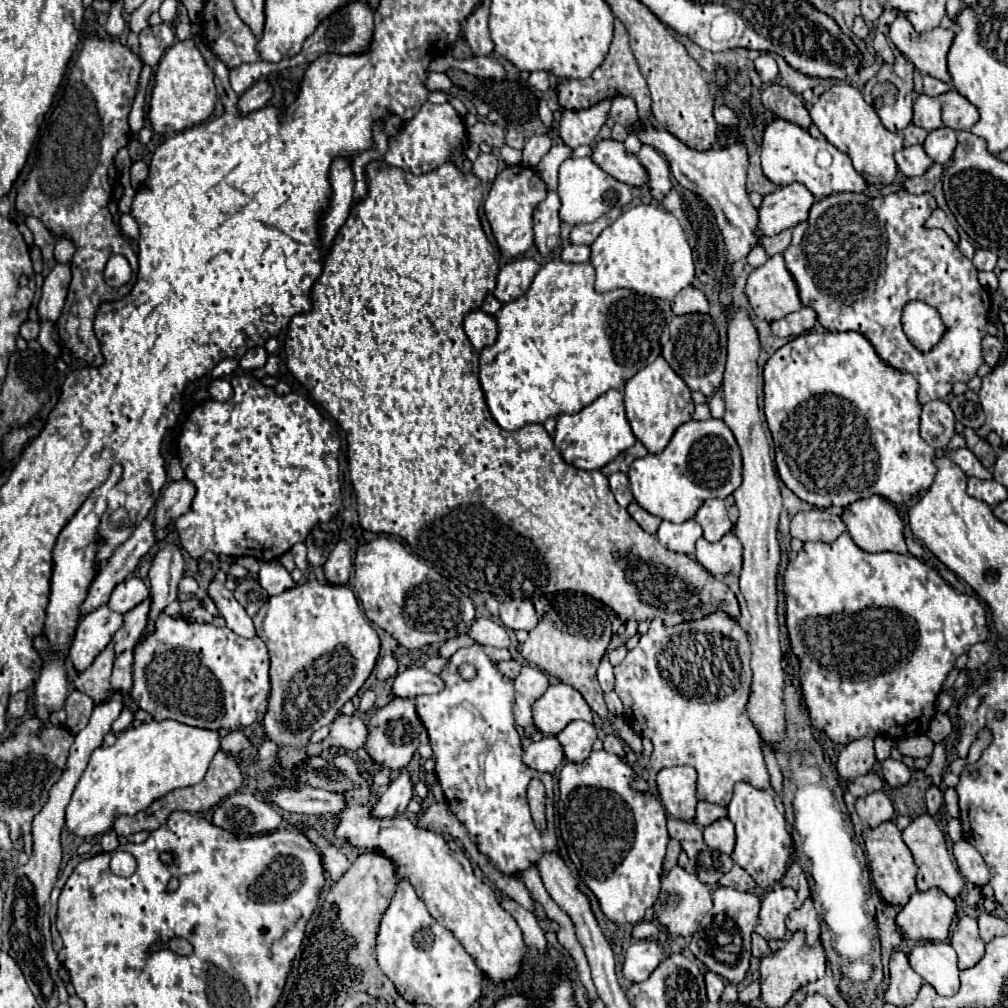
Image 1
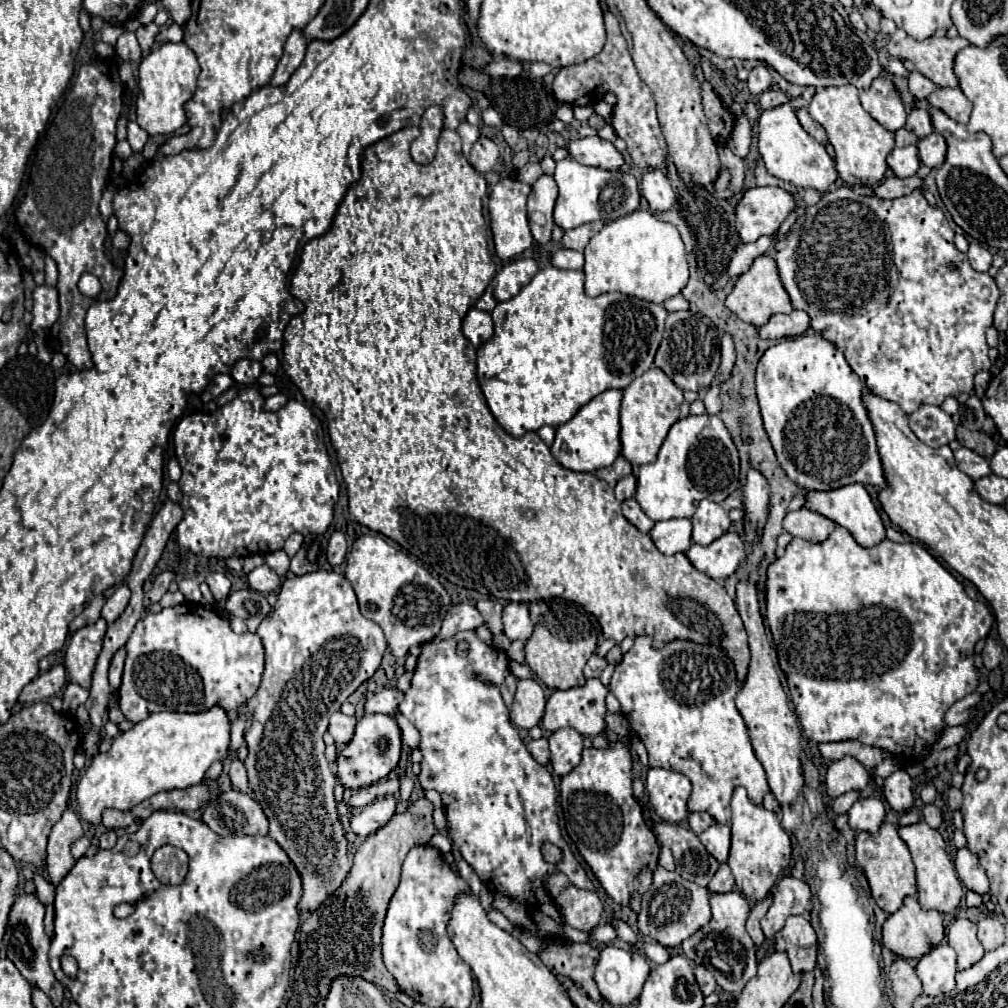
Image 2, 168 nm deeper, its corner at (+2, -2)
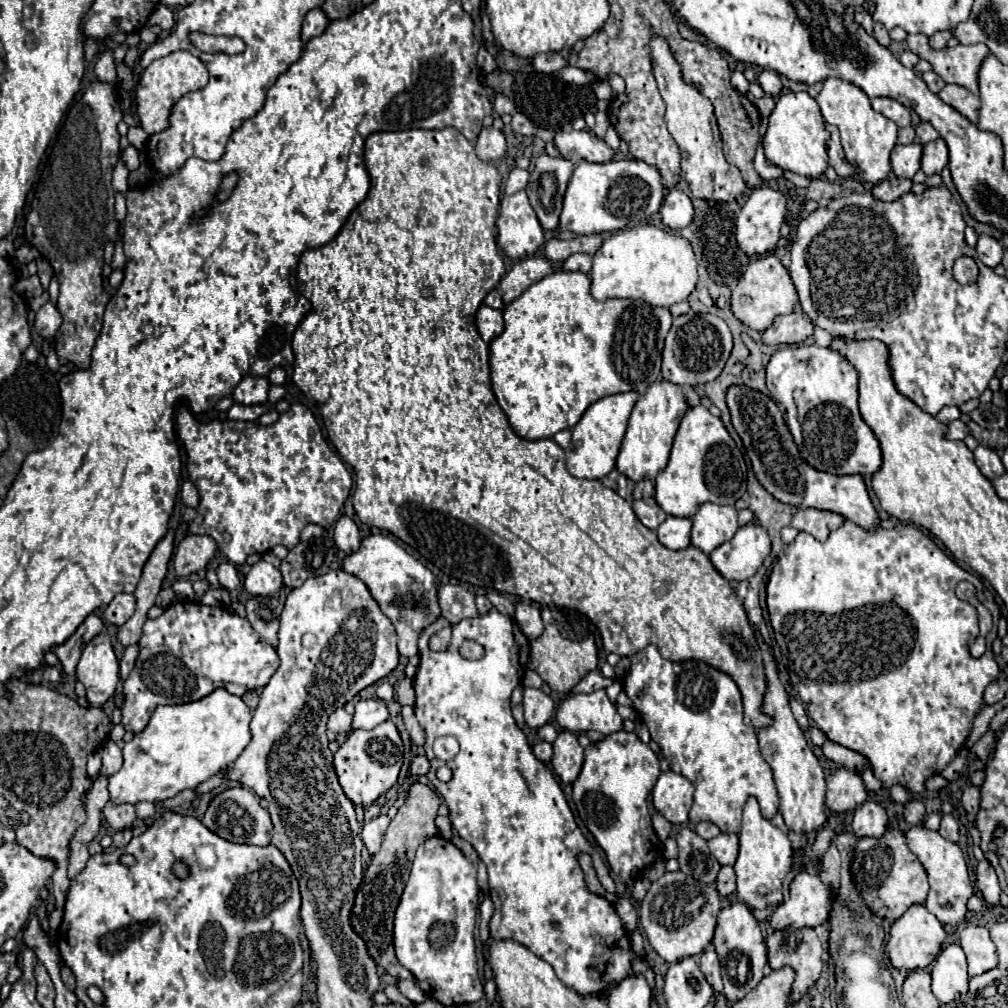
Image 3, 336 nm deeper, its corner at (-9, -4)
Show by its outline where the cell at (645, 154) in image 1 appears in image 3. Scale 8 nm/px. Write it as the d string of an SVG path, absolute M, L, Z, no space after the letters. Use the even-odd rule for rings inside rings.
M672 189L660 207L660 215L662 215L662 223L668 229L676 231L688 227L694 217L694 207L690 197L678 189Z

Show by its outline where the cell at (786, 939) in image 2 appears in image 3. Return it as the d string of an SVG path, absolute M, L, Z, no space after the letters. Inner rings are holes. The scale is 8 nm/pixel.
M780 929L780 931L770 931L766 937L766 947L768 947L768 963L772 969L782 969L782 967L792 967L796 977L792 983L792 993L788 995L788 1003L796 1003L806 995L806 991L818 981L822 973L822 945L814 929Z

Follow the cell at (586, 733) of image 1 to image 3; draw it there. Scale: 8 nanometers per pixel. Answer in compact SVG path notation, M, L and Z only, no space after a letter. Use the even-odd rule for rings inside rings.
M562 731L556 741L552 743L554 755L552 755L552 767L556 775L562 779L562 783L574 783L582 769L584 761L584 749L578 745L576 737L568 731Z

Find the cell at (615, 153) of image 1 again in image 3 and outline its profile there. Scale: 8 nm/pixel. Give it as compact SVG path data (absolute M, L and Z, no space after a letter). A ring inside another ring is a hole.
M560 131L554 137L554 145L562 157L570 161L592 161L606 163L614 157L614 151L598 139L592 131Z

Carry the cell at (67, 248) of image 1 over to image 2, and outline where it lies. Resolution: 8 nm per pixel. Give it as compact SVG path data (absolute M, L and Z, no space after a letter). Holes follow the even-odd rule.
M45 257L45 283L47 285L57 283L57 263L51 257Z

